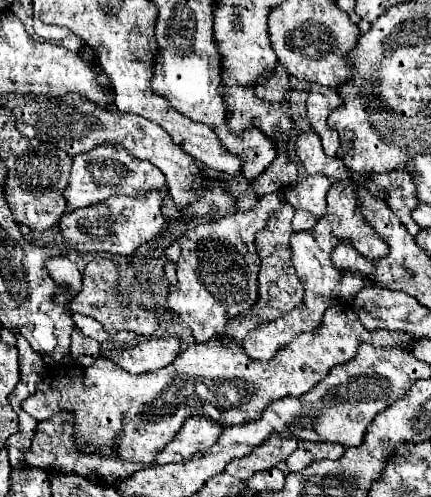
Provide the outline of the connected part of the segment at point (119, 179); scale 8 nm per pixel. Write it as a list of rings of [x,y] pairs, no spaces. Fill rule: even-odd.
[[[108,143],[108,145],[96,147],[94,151],[76,155],[72,159],[72,173],[70,173],[70,179],[68,179],[68,185],[62,197],[66,199],[66,205],[70,205],[72,209],[80,209],[80,207],[102,203],[110,195],[144,195],[152,189],[158,189],[166,195],[162,211],[172,219],[180,219],[180,211],[176,209],[172,197],[168,195],[166,177],[162,175],[162,171],[142,159],[134,159],[134,155],[118,147],[118,143]]]

